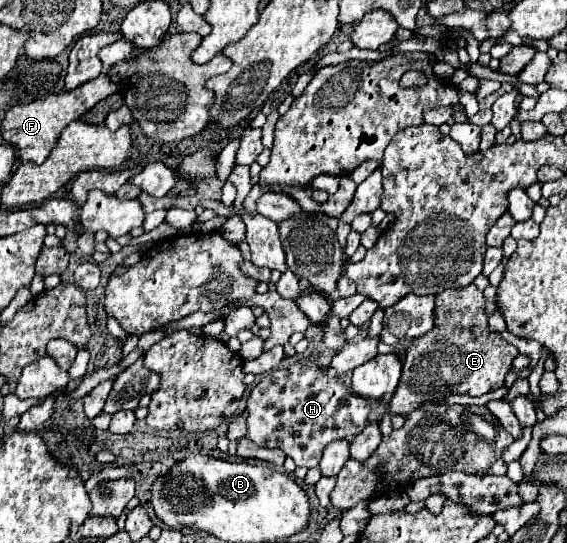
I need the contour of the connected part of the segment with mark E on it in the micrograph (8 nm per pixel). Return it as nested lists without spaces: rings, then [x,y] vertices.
[[[475,284],[439,292],[435,296],[435,328],[419,336],[405,352],[401,382],[391,396],[389,412],[407,416],[435,398],[449,394],[481,396],[501,388],[519,350],[507,344],[501,334],[491,332],[487,318],[485,296]]]

